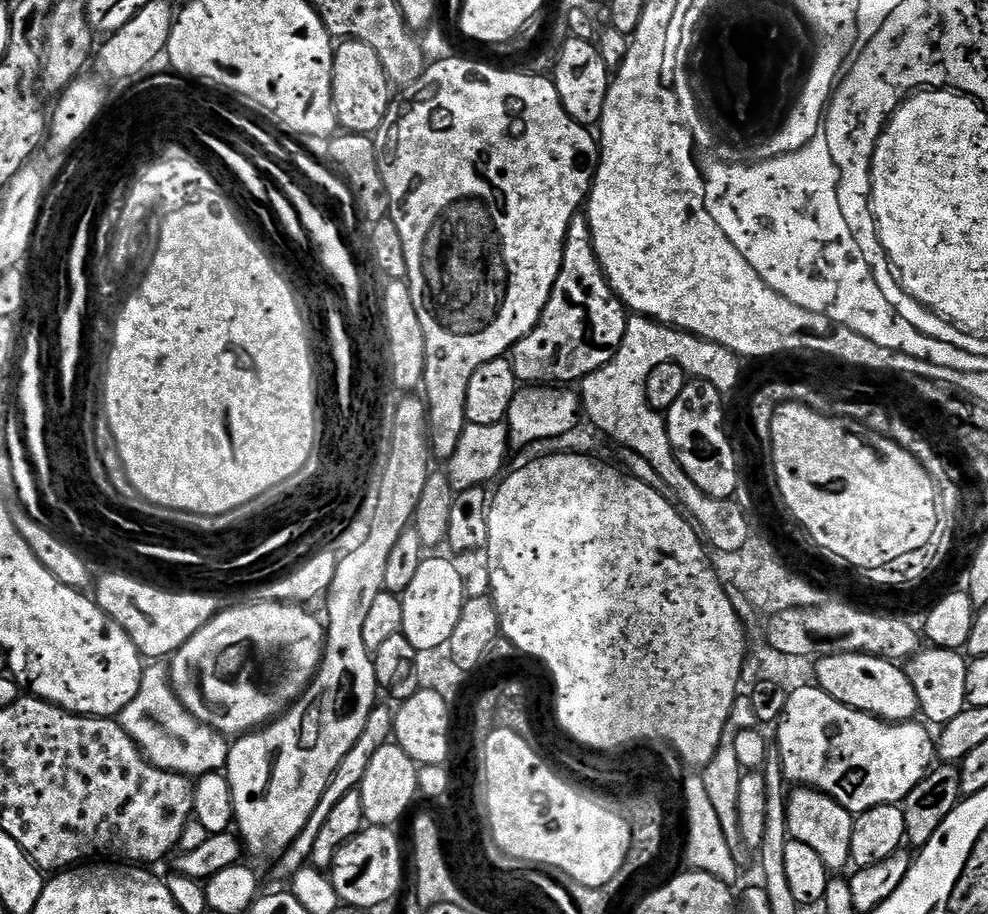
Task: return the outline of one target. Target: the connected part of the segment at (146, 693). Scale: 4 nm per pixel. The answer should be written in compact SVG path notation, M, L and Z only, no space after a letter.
M162 662L149 663L134 701L120 712L120 725L158 769L183 772L189 778L199 778L228 767L229 737L196 720L180 704L170 687L170 670Z

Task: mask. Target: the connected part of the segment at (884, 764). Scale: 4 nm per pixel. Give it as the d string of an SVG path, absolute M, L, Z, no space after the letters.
M796 686L789 691L786 710L780 715L775 729L774 743L780 748L785 781L792 783L793 780L793 785L816 789L853 814L874 806L903 802L910 790L914 790L914 786L928 775L937 759L933 733L931 736L927 732L929 729L920 722L889 722L867 716L830 698L830 694L818 686L811 687Z

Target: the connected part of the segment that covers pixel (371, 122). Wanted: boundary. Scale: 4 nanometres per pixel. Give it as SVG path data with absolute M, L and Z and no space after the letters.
M340 40L332 54L332 97L336 111L336 123L344 132L353 132L363 136L372 136L382 126L384 116L394 99L394 86L388 80L386 70L382 70L382 61L378 54L366 46L366 42Z

